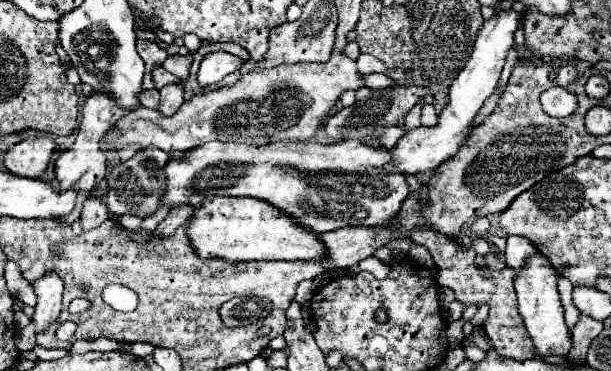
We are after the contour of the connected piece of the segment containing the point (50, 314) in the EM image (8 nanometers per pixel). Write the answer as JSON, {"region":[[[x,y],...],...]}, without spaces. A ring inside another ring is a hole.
{"region":[[[49,272],[43,278],[39,278],[35,284],[35,294],[39,298],[35,306],[35,314],[31,318],[35,332],[45,332],[51,324],[59,322],[61,314],[61,294],[63,294],[63,282],[57,274]]]}

